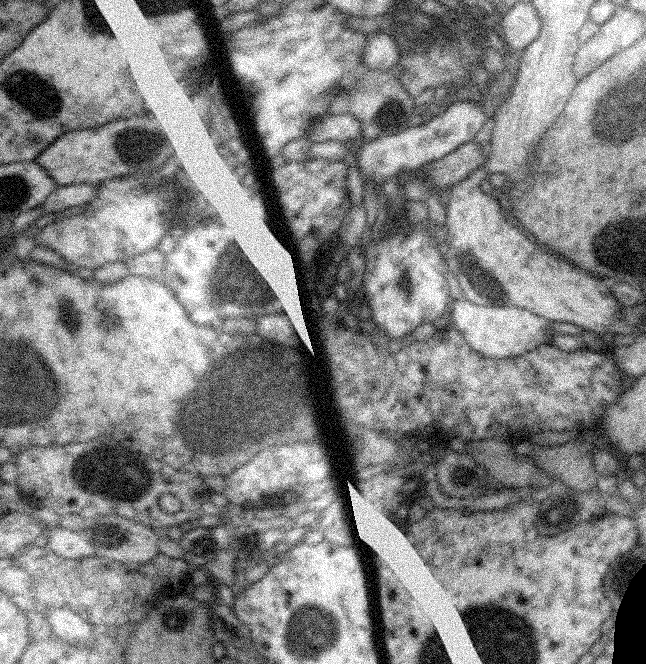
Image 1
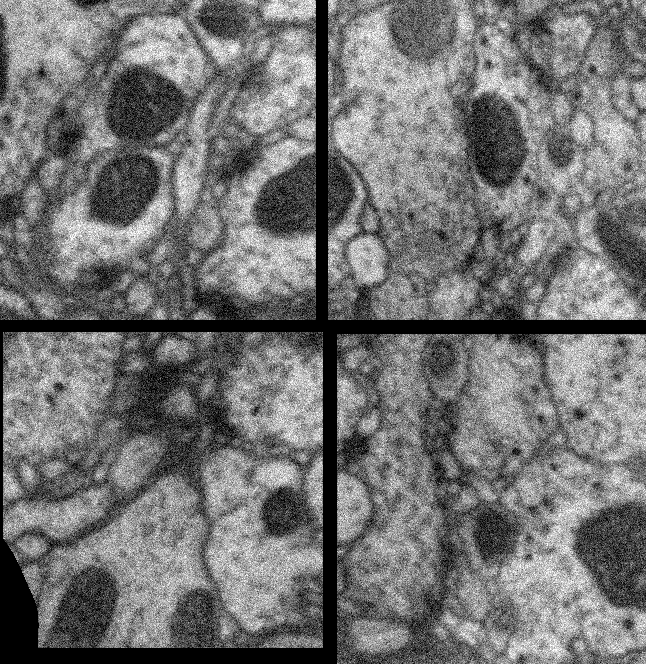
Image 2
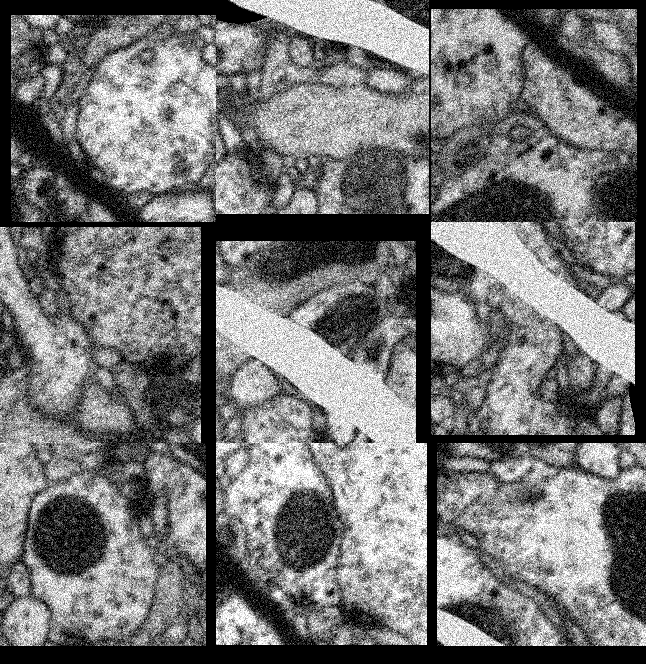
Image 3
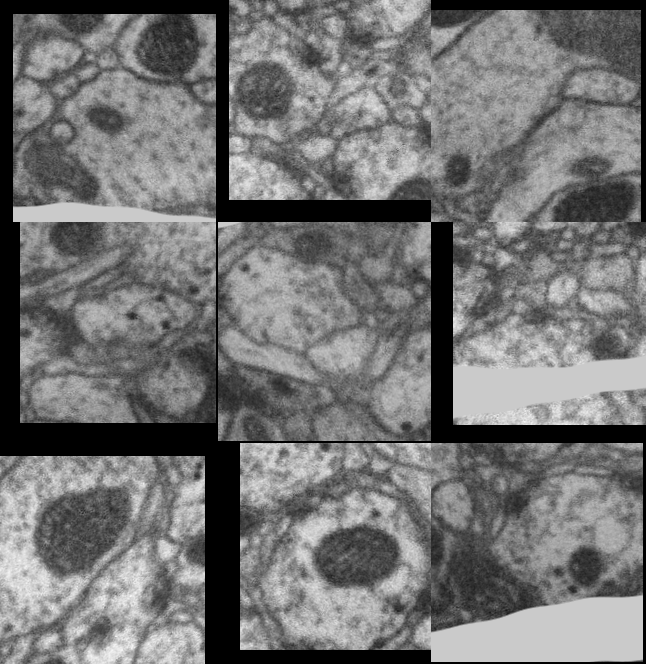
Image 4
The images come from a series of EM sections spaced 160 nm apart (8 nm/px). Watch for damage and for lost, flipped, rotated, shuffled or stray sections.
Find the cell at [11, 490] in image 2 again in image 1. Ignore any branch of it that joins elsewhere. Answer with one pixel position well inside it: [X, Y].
[521, 25]

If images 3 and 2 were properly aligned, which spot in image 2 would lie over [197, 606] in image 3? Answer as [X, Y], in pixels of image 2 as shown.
[181, 272]

